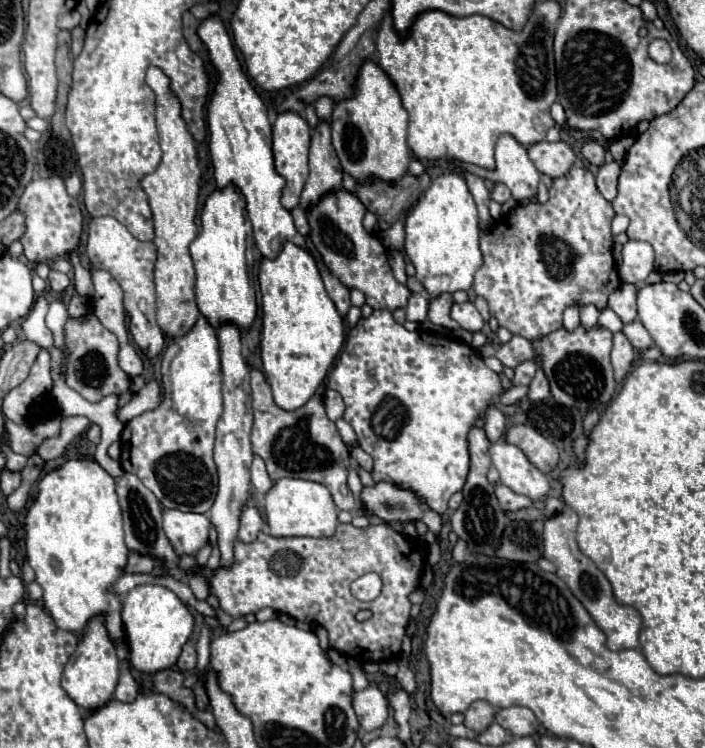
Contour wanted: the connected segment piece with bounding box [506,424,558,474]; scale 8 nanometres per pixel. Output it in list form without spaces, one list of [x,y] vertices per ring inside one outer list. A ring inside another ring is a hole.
[[[510,426],[506,430],[506,442],[514,442],[514,446],[518,446],[526,458],[544,474],[552,472],[558,464],[558,448],[532,426]]]

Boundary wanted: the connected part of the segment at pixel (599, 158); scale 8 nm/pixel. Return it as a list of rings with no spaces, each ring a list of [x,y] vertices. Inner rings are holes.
[[[584,140],[582,156],[586,160],[590,160],[590,164],[600,166],[600,164],[604,164],[604,146],[600,142],[596,142],[596,140]]]

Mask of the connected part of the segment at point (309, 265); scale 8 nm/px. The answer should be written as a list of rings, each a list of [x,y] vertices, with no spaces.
[[[286,242],[274,260],[262,258],[258,284],[262,292],[260,358],[264,376],[272,386],[274,402],[284,410],[296,410],[326,380],[344,344],[344,320],[324,290],[312,254],[292,242]]]

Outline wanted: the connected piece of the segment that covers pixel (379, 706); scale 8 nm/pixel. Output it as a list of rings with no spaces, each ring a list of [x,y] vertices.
[[[370,684],[364,690],[354,692],[352,702],[362,730],[370,732],[374,728],[380,728],[386,722],[388,702],[386,702],[386,696],[376,688],[376,684]]]

